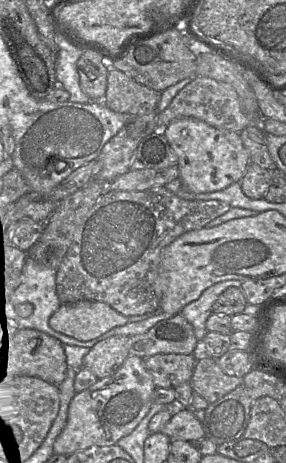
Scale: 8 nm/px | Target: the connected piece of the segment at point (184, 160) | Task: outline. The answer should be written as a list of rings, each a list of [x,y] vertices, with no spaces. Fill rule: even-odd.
[[[196,118],[172,121],[164,136],[177,156],[179,179],[194,193],[215,192],[240,182],[250,164],[239,133],[217,129]]]

